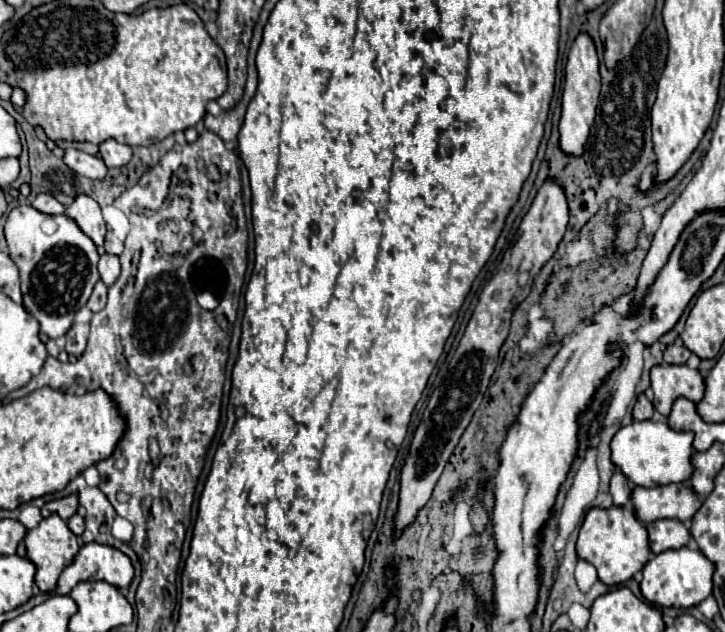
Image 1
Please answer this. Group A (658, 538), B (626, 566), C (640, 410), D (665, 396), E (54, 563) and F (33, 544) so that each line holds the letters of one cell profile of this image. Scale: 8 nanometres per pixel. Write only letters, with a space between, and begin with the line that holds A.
A
B
C
D
E F

